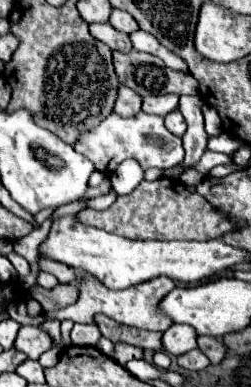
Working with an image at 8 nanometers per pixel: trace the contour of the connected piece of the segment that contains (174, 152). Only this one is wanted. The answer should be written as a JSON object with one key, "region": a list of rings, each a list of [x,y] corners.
{"region":[[[143,111],[133,117],[127,117],[127,119],[119,117],[117,113],[111,113],[99,127],[91,129],[89,133],[83,133],[79,137],[79,141],[73,145],[73,149],[79,151],[81,155],[85,155],[87,159],[91,159],[95,163],[95,167],[103,173],[115,171],[115,167],[129,157],[137,159],[143,169],[149,169],[149,167],[159,167],[159,169],[169,167],[171,169],[185,155],[181,139],[177,139],[169,129],[165,129],[164,118],[147,115]]]}

